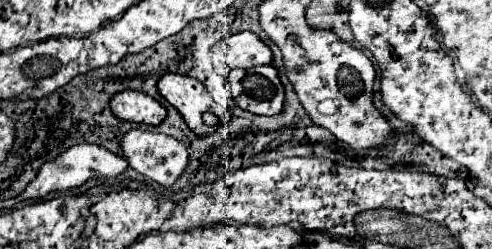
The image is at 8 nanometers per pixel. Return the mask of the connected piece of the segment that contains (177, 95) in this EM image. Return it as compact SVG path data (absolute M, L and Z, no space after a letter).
M165 74L157 86L159 86L159 92L181 112L187 126L195 134L205 136L205 134L211 134L217 130L217 128L205 126L205 122L203 122L205 112L217 114L223 126L231 122L231 112L225 106L219 106L211 98L207 88L195 78L181 76L181 74Z

